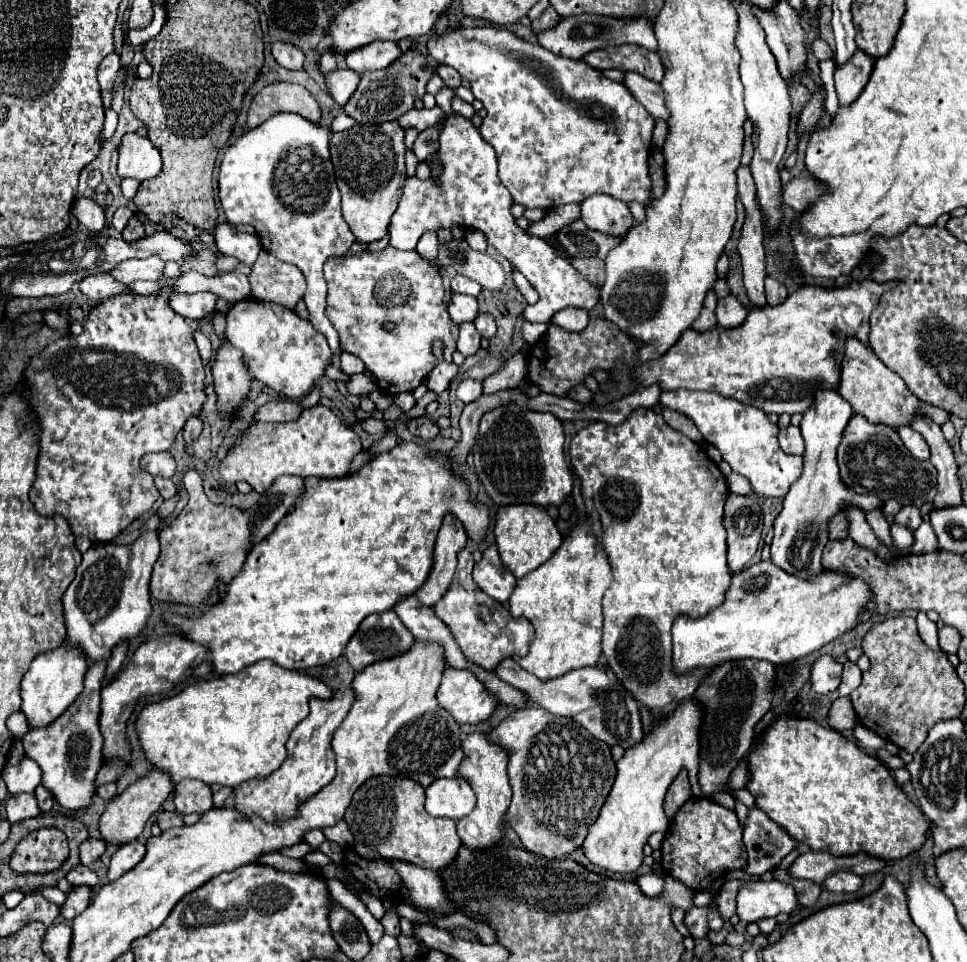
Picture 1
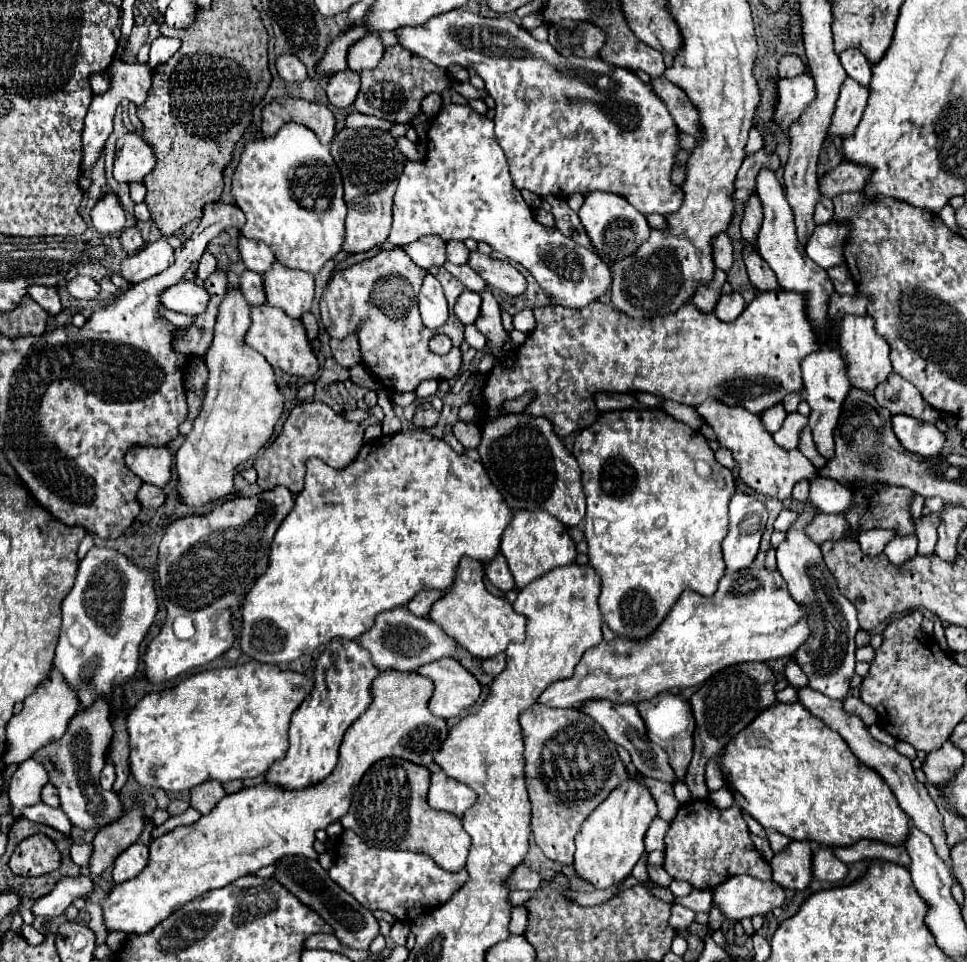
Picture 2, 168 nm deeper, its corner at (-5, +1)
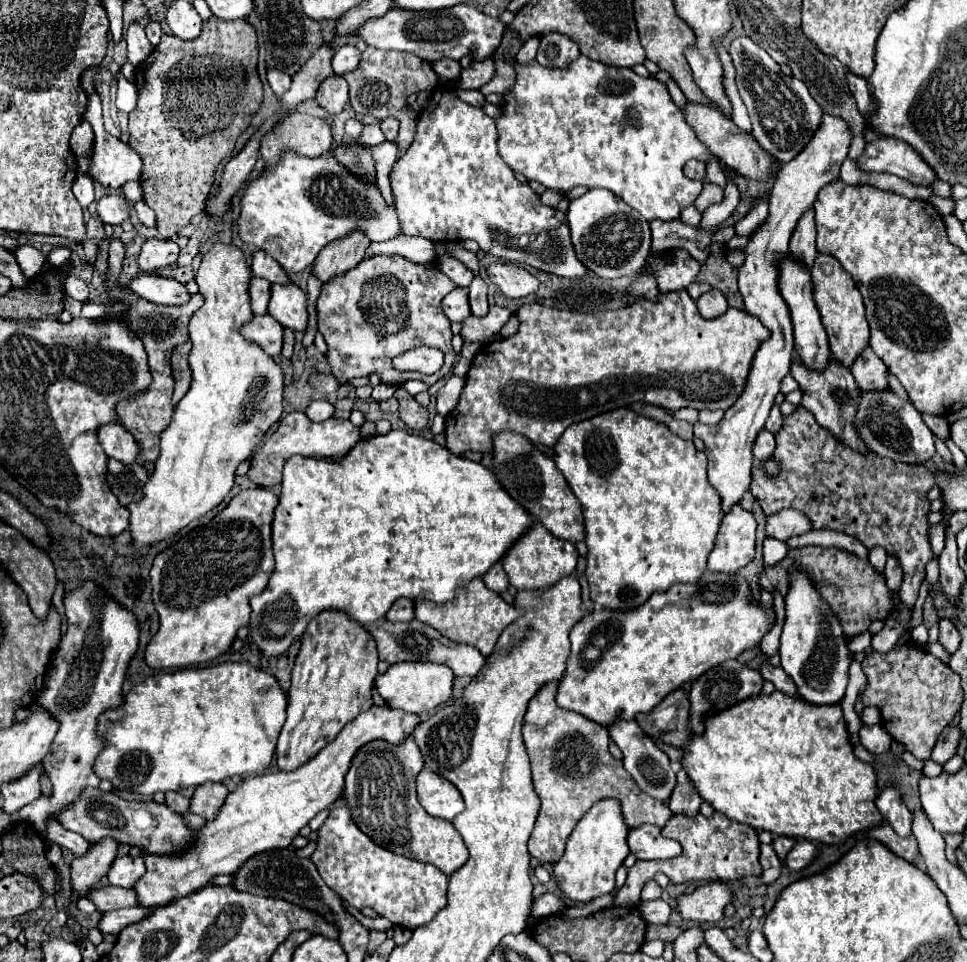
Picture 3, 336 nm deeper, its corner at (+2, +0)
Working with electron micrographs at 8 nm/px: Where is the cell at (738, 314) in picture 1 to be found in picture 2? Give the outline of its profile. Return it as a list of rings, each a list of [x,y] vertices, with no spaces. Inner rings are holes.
[[[732,292],[732,294],[724,294],[718,300],[718,306],[716,306],[714,314],[724,322],[732,322],[744,312],[744,308],[746,308],[746,302],[744,302],[742,294],[740,292]]]

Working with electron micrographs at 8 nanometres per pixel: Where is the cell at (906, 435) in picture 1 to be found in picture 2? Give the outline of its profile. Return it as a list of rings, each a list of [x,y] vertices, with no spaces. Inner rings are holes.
[[[898,414],[892,416],[892,426],[894,434],[902,442],[906,450],[912,450],[914,454],[920,454],[924,458],[928,456],[938,456],[944,444],[944,434],[926,422],[918,422],[916,418]]]

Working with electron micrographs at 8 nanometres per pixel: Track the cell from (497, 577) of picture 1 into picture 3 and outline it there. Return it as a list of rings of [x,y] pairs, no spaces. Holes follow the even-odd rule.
[[[495,563],[495,565],[483,575],[483,581],[485,581],[485,585],[487,585],[491,591],[495,591],[495,593],[503,593],[503,591],[507,591],[507,587],[509,587],[509,579],[507,579],[501,563]]]

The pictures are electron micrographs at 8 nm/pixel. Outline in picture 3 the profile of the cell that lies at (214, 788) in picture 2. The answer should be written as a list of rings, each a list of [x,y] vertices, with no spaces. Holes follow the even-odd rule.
[[[203,783],[195,789],[195,793],[191,797],[189,811],[211,821],[217,817],[227,795],[229,795],[229,791],[223,783]]]

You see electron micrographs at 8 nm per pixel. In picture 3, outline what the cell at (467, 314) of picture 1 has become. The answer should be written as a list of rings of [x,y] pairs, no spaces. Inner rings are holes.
[[[455,287],[445,299],[443,299],[443,313],[449,317],[449,321],[465,321],[471,311],[469,311],[469,299],[467,299],[467,289]]]

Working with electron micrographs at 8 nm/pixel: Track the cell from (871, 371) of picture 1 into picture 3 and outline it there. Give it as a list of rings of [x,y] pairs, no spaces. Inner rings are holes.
[[[827,253],[817,255],[811,271],[811,279],[813,279],[815,305],[819,309],[821,323],[827,331],[831,353],[835,355],[835,359],[839,359],[841,363],[847,363],[849,367],[859,355],[859,351],[867,347],[867,339],[869,339],[869,327],[865,321],[865,307],[863,307],[861,293],[857,291],[855,281],[843,269],[843,265],[833,255],[827,255]]]

